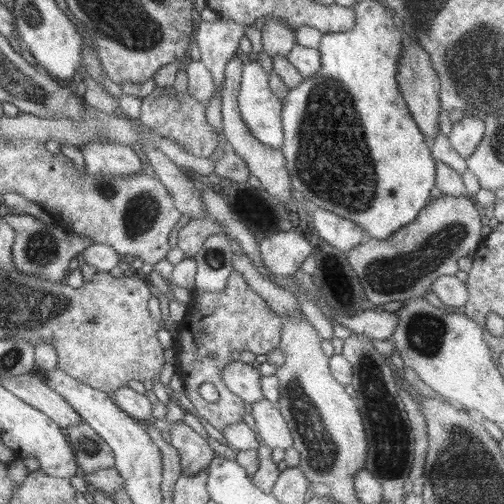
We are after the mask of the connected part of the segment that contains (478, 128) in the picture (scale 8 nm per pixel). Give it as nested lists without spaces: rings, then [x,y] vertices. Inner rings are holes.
[[[464,114],[460,121],[453,124],[449,141],[452,148],[462,156],[462,158],[470,158],[478,144],[484,138],[487,127],[484,121],[478,116],[470,116]]]

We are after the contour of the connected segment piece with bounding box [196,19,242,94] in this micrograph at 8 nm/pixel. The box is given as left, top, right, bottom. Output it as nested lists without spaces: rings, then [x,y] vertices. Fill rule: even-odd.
[[[198,19],[196,44],[201,52],[201,61],[212,73],[216,93],[220,90],[225,79],[227,62],[240,52],[238,48],[240,27],[232,22],[226,23],[223,19],[216,22],[204,22]]]

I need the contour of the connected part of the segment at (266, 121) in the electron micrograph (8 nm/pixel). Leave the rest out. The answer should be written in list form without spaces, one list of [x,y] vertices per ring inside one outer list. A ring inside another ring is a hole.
[[[250,61],[250,63],[243,64],[238,98],[239,111],[250,132],[262,144],[281,149],[284,140],[281,121],[283,104],[280,104],[278,98],[270,91],[268,75],[269,73],[264,71],[264,68],[258,61]]]

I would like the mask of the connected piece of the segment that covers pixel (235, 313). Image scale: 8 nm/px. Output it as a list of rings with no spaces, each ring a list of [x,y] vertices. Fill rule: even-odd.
[[[236,269],[230,273],[226,288],[220,292],[208,292],[205,290],[192,288],[191,301],[188,304],[187,315],[182,322],[177,321],[178,332],[177,339],[174,338],[174,349],[177,354],[176,362],[178,366],[177,373],[185,385],[186,396],[189,398],[198,418],[204,418],[216,430],[224,432],[226,426],[242,422],[242,416],[248,412],[244,407],[244,401],[236,396],[224,383],[221,377],[222,369],[233,360],[233,352],[242,352],[249,350],[256,355],[268,354],[272,352],[281,341],[282,319],[268,305],[267,302],[252,290],[252,287],[245,281],[245,278]],[[205,382],[214,384],[219,392],[219,401],[208,402],[200,398],[198,387]]]

